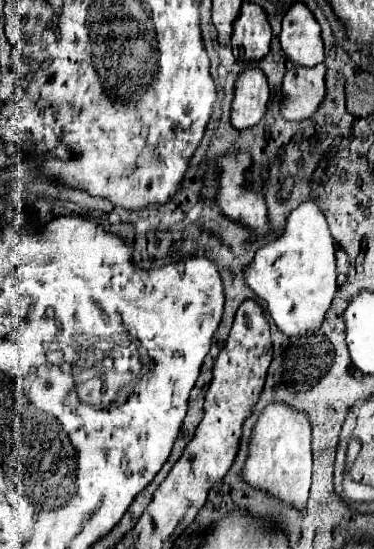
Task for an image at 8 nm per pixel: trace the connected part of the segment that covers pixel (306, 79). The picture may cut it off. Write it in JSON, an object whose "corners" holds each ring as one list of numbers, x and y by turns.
{"corners":[[325,65,291,67,283,77,281,115,285,121,305,121,315,115,325,97]]}

